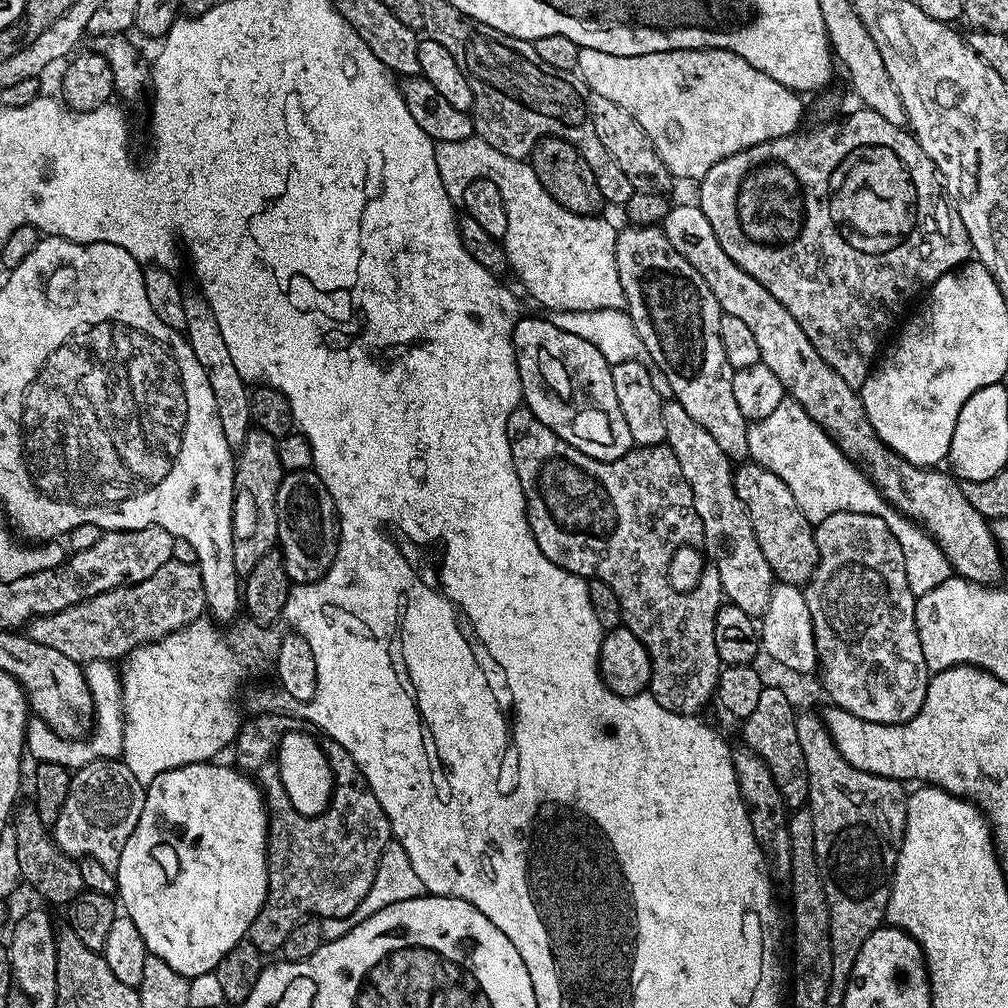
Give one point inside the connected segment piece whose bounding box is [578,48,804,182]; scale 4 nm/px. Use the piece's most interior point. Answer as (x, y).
(697, 106)

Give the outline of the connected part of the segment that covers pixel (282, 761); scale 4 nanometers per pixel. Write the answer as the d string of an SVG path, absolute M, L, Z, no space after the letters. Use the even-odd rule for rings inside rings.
M298 718L298 726L288 726L278 736L278 754L276 754L276 778L286 798L286 806L302 816L322 816L334 806L338 794L338 776L330 760L330 739L319 731L315 724Z

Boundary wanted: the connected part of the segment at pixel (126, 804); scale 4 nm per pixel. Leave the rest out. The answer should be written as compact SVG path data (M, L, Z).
M120 758L114 760L95 760L86 766L75 769L72 772L72 781L70 782L70 790L66 794L66 802L62 802L62 814L58 814L58 822L54 825L54 839L56 844L67 856L102 862L102 866L106 866L106 870L115 872L118 866L118 858L122 858L122 846L126 846L126 838L130 838L130 834L134 834L134 826L138 826L138 818L142 818L145 791L145 785L140 784L138 778L134 778L134 774L130 774L130 766L126 766L123 759Z

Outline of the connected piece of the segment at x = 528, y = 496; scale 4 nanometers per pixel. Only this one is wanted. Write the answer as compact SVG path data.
M523 406L515 408L510 414L510 418L506 422L506 434L510 442L512 465L518 474L518 482L524 491L528 525L538 542L538 550L542 550L542 554L546 558L550 558L550 562L554 562L554 566L562 566L562 570L572 572L576 576L606 582L606 586L610 586L610 590L614 590L614 594L618 594L618 606L620 607L620 618L623 627L631 630L634 638L638 638L638 642L642 642L642 646L646 646L646 654L650 654L652 673L650 674L648 688L650 689L650 695L654 698L654 702L658 702L658 706L662 706L662 710L670 710L673 716L695 717L700 714L700 711L708 703L710 705L713 703L716 694L716 683L720 677L722 667L718 658L718 646L714 646L714 618L716 617L714 610L719 610L720 608L706 606L706 610L704 610L704 626L702 626L704 634L702 634L700 632L700 583L695 578L672 580L672 575L676 572L675 566L672 565L672 559L675 558L676 552L682 551L683 548L697 548L697 550L700 550L704 547L704 531L702 530L702 522L694 510L692 488L688 484L688 480L682 478L682 466L678 466L678 458L674 458L674 450L670 450L667 443L662 443L656 444L653 448L633 447L631 452L627 452L625 456L617 460L590 458L586 454L582 454L582 450L570 446L570 442L558 438L558 434L554 434L554 430L550 430L550 426L542 426L542 422L538 422L538 418L534 413Z

